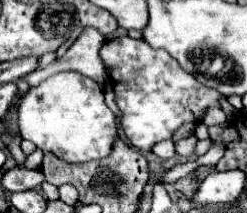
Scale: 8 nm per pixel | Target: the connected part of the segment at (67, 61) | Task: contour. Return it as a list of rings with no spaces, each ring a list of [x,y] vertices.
[[[85,28],[81,38],[61,58],[57,58],[53,64],[49,64],[45,68],[39,68],[39,70],[23,76],[23,80],[27,80],[27,84],[31,84],[31,86],[37,86],[41,80],[45,80],[45,76],[51,76],[61,70],[77,70],[79,74],[91,76],[101,86],[105,86],[107,74],[105,74],[105,64],[99,56],[101,44],[105,44],[105,36],[99,34],[95,28]]]

